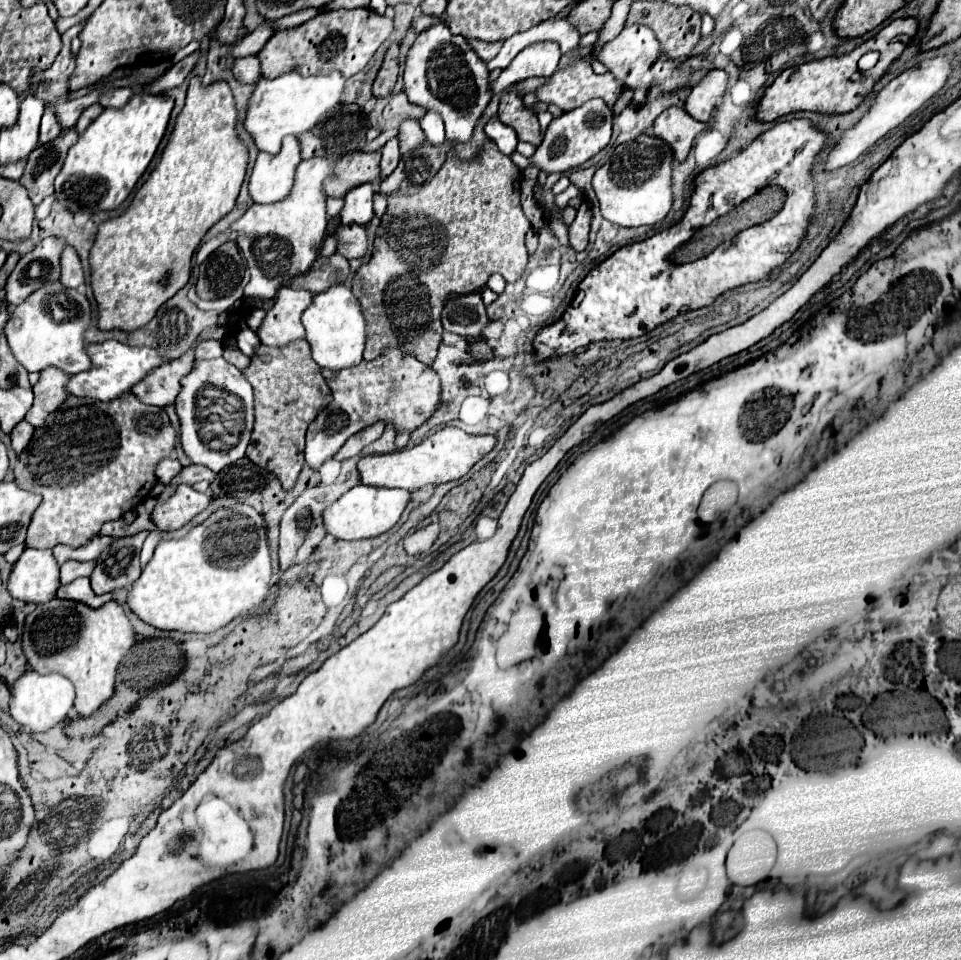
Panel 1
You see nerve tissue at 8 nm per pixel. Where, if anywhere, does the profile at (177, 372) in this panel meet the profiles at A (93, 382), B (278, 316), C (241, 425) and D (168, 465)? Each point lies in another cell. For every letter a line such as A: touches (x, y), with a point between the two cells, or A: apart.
A: touches (147, 374)
B: apart
C: touches (181, 386)
D: apart

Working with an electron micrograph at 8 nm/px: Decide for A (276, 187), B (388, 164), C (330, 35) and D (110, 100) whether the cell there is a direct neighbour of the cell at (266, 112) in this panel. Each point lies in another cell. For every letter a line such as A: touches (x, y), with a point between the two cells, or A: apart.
A: touches (281, 145)
B: apart
C: touches (307, 74)
D: apart

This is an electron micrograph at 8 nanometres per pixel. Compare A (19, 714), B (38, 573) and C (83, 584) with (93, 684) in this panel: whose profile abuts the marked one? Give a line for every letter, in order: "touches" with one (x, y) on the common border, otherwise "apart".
A: touches (67, 679)
B: touches (46, 601)
C: touches (83, 602)

